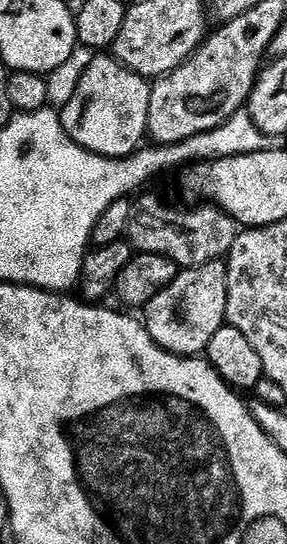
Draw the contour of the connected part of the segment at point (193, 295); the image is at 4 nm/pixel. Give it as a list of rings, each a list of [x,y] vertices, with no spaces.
[[[227,260],[205,262],[196,268],[182,269],[178,278],[142,308],[141,320],[157,346],[175,356],[199,358],[206,353],[213,334],[224,326],[228,294]]]

